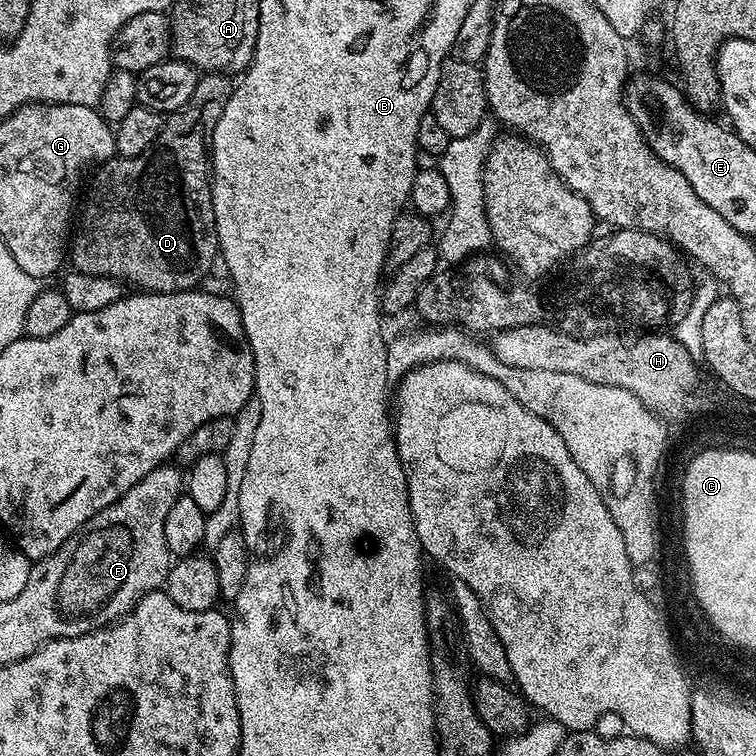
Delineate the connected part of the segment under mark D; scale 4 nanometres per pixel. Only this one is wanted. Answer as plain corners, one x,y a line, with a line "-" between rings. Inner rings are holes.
201,75
190,102
163,117
158,138
154,138
152,145
142,150
142,154
113,158
95,169
96,177
92,180
84,213
81,216
79,213
78,227
70,240
70,264
72,260
71,267
75,271
113,276
118,281
137,284
137,289
149,292
187,292
203,285
200,283
204,275
218,260
210,141
218,118
222,118
222,110
226,110
233,87
233,81
227,75

